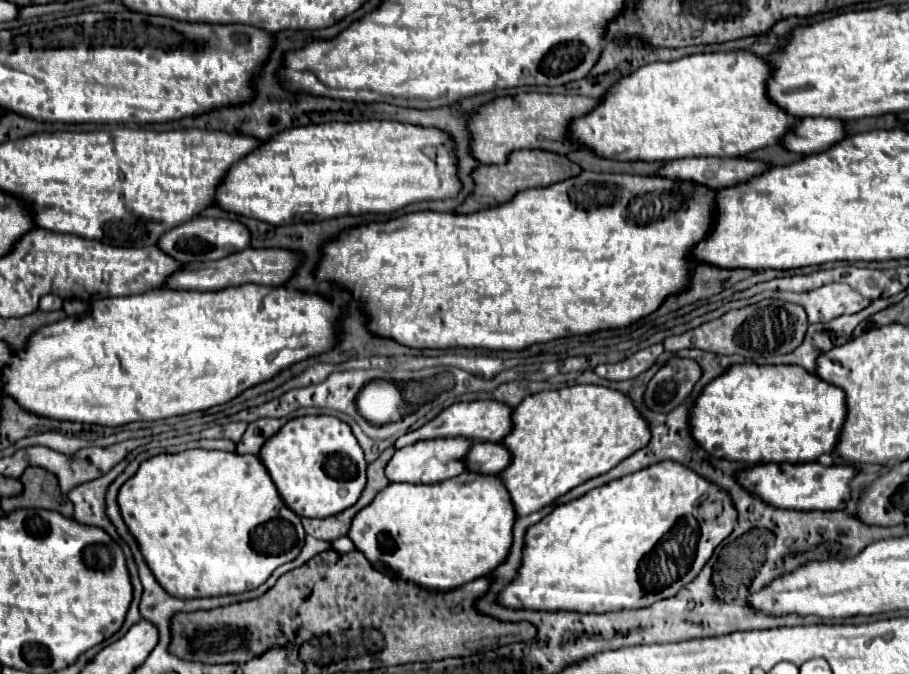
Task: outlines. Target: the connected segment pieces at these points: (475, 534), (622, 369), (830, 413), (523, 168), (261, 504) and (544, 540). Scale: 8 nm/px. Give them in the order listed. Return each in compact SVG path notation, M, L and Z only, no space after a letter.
M464 472L440 484L390 484L368 508L356 514L348 536L372 564L376 564L376 560L382 562L382 572L394 578L412 580L426 590L452 590L480 576L492 574L508 558L514 522L514 506L500 478Z
M654 344L654 346L648 346L644 350L638 350L636 354L632 354L630 358L626 358L622 362L596 366L594 372L606 380L630 380L630 378L636 378L638 374L646 372L662 352L664 352L664 346Z
M736 364L722 376L710 382L698 396L696 406L690 412L690 432L694 440L712 456L732 462L744 462L748 466L768 462L804 464L814 462L822 454L834 454L842 426L846 420L846 394L842 388L832 386L802 370L800 366L756 366Z
M518 150L510 152L508 162L502 166L484 166L480 164L472 172L474 180L474 190L472 194L454 210L456 214L472 214L484 208L500 206L508 202L516 192L528 190L528 188L538 188L538 186L550 186L556 182L562 182L570 176L578 176L582 170L574 162L570 162L566 156L554 154L554 152L544 152L544 150Z
M184 450L184 452L178 452L178 454L154 456L146 462L142 462L138 472L128 482L124 482L124 486L118 492L118 504L120 504L122 518L128 524L130 532L136 536L136 540L140 544L140 550L142 550L142 556L148 562L150 570L154 572L158 584L176 598L204 598L204 596L240 594L240 592L246 592L246 590L254 590L262 582L266 582L278 566L294 560L300 554L300 550L304 546L304 540L306 540L300 516L290 512L290 508L280 498L266 466L262 464L262 460L258 456L252 456L252 454L236 454L236 452L220 452L220 450Z
M662 460L554 508L546 520L532 526L526 534L518 578L500 592L498 602L508 608L576 612L612 612L650 606L674 596L692 582L710 560L714 548L734 530L734 522L736 510L730 494L714 486L714 482L706 482L688 466Z

